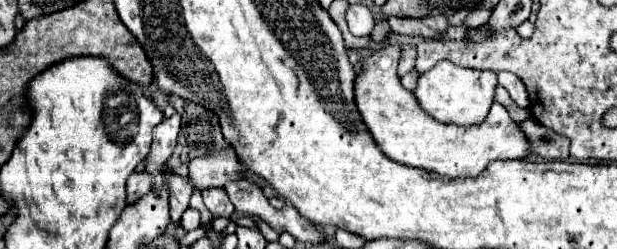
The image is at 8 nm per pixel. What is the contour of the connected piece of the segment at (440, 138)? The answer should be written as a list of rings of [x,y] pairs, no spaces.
[[[400,45],[374,49],[366,59],[354,81],[356,109],[376,141],[378,149],[392,161],[434,171],[446,177],[478,177],[482,169],[494,159],[524,159],[530,153],[530,145],[518,125],[510,119],[508,109],[494,103],[480,125],[446,125],[434,121],[428,113],[418,109],[414,95],[402,87],[396,73],[400,59]]]

